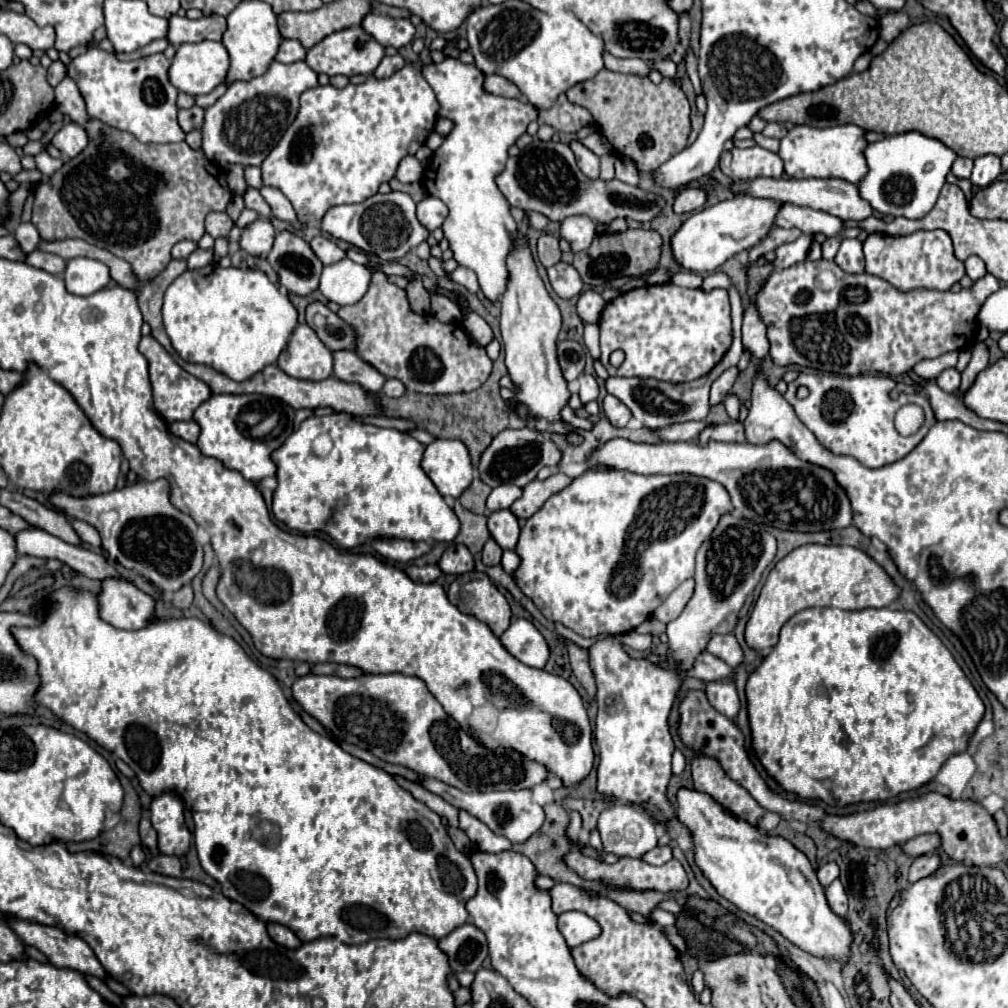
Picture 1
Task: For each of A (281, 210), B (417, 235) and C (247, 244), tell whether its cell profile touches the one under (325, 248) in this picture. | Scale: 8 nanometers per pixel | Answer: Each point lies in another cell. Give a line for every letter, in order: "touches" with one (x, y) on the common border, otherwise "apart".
A: apart
B: touches (326, 234)
C: apart

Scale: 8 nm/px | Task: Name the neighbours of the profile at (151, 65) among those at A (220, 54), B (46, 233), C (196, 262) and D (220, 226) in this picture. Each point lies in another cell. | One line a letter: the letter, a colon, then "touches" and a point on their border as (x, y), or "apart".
A: touches (169, 78)
B: touches (114, 126)
C: apart
D: apart

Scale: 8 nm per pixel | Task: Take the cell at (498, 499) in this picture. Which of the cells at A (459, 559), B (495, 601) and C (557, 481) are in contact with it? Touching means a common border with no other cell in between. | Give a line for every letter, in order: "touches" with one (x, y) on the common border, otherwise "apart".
A: apart
B: apart
C: touches (517, 498)

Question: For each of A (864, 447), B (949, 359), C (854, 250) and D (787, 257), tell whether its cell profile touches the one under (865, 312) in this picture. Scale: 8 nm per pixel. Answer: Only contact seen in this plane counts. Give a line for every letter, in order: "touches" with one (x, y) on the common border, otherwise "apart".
A: touches (856, 374)
B: touches (934, 357)
C: touches (844, 270)
D: touches (790, 265)

